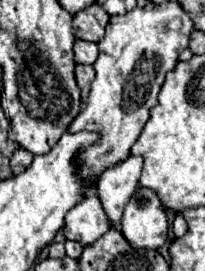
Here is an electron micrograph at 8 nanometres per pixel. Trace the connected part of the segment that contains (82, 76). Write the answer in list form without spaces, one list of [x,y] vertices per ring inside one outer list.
[[[76,66],[76,82],[78,82],[80,94],[82,94],[82,104],[88,98],[88,90],[90,90],[92,80],[94,80],[94,68],[92,66]]]

